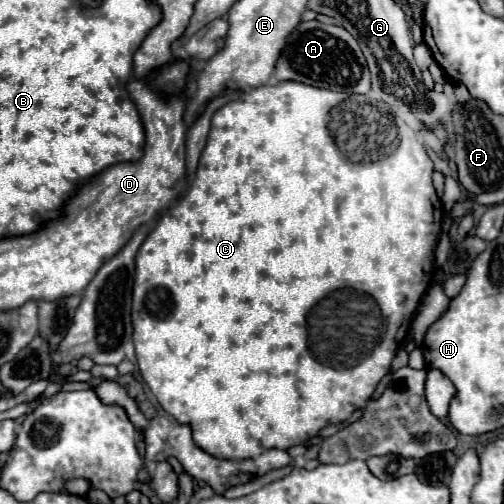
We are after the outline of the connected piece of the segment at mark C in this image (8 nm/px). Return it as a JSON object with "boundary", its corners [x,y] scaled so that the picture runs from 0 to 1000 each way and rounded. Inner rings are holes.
{"boundary":[[[573,159],[573,163],[554,163],[546,171],[514,171],[514,175],[498,175],[490,183],[478,183],[478,190],[470,198],[458,198],[446,210],[438,210],[435,218],[427,218],[427,226],[419,234],[419,258],[415,258],[411,290],[407,290],[407,298],[395,313],[395,333],[387,341],[387,357],[375,365],[379,373],[371,373],[367,385],[335,413],[335,421],[327,421],[312,437],[308,452],[300,456],[300,464],[292,468],[292,476],[280,484],[280,492],[272,500],[272,516],[268,516],[272,532],[268,532],[268,563],[264,563],[264,615],[260,615],[264,679],[268,679],[272,726],[280,734],[280,746],[288,750],[292,766],[308,782],[319,810],[327,817],[335,817],[351,837],[379,845],[383,873],[395,889],[403,889],[419,905],[450,909],[450,913],[510,909],[514,901],[522,901],[534,889],[569,893],[577,885],[601,881],[609,869],[625,865],[637,849],[645,849],[653,841],[673,841],[673,837],[688,833],[704,813],[724,806],[724,794],[736,790],[736,782],[748,770],[752,754],[772,738],[776,714],[780,714],[780,706],[788,698],[788,687],[792,687],[792,675],[800,675],[800,667],[808,667],[815,631],[827,619],[835,587],[847,575],[847,571],[835,571],[835,563],[855,563],[855,552],[859,552],[859,536],[863,536],[859,496],[863,496],[863,484],[867,484],[867,472],[871,472],[871,460],[875,460],[879,405],[875,405],[875,397],[871,397],[871,389],[859,373],[855,345],[859,345],[859,321],[847,310],[847,298],[839,294],[839,286],[831,282],[827,262],[815,258],[792,230],[784,230],[764,202],[744,198],[744,194],[724,190],[724,187],[681,187],[681,183],[661,183],[661,179],[625,175],[625,171],[609,171],[609,167]]]}

